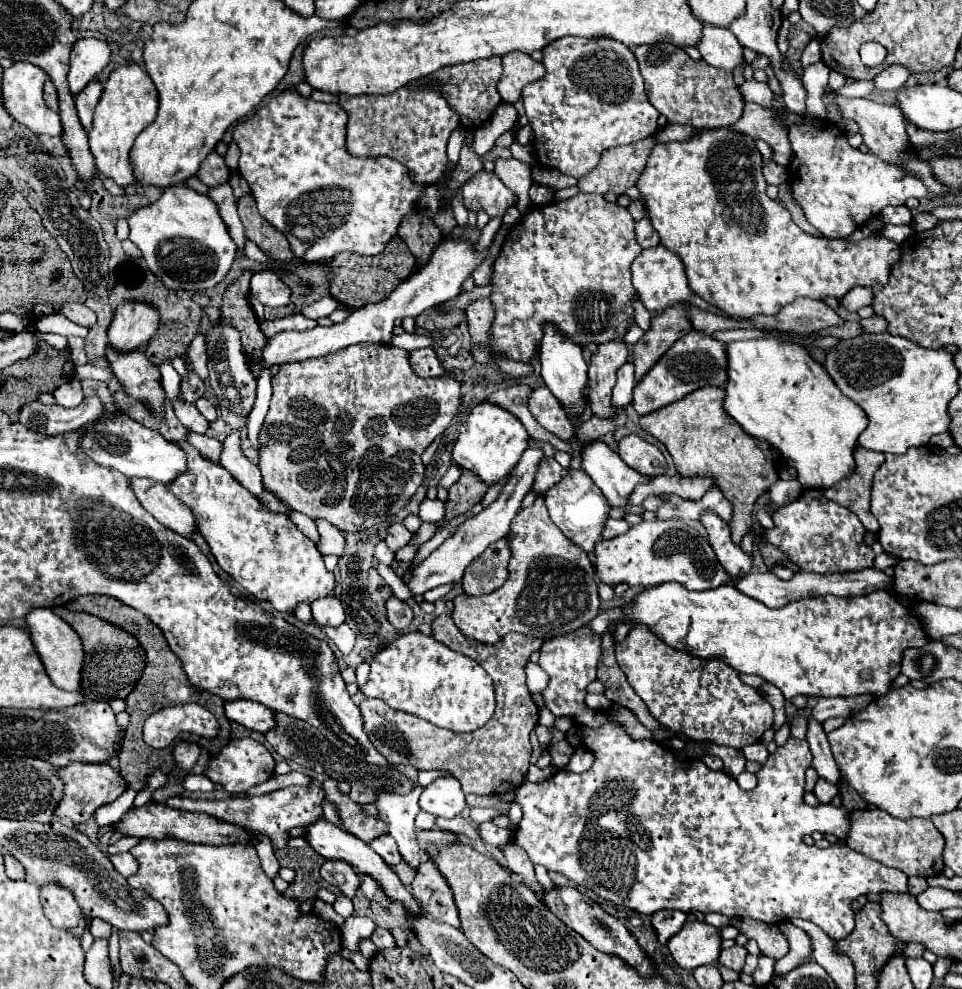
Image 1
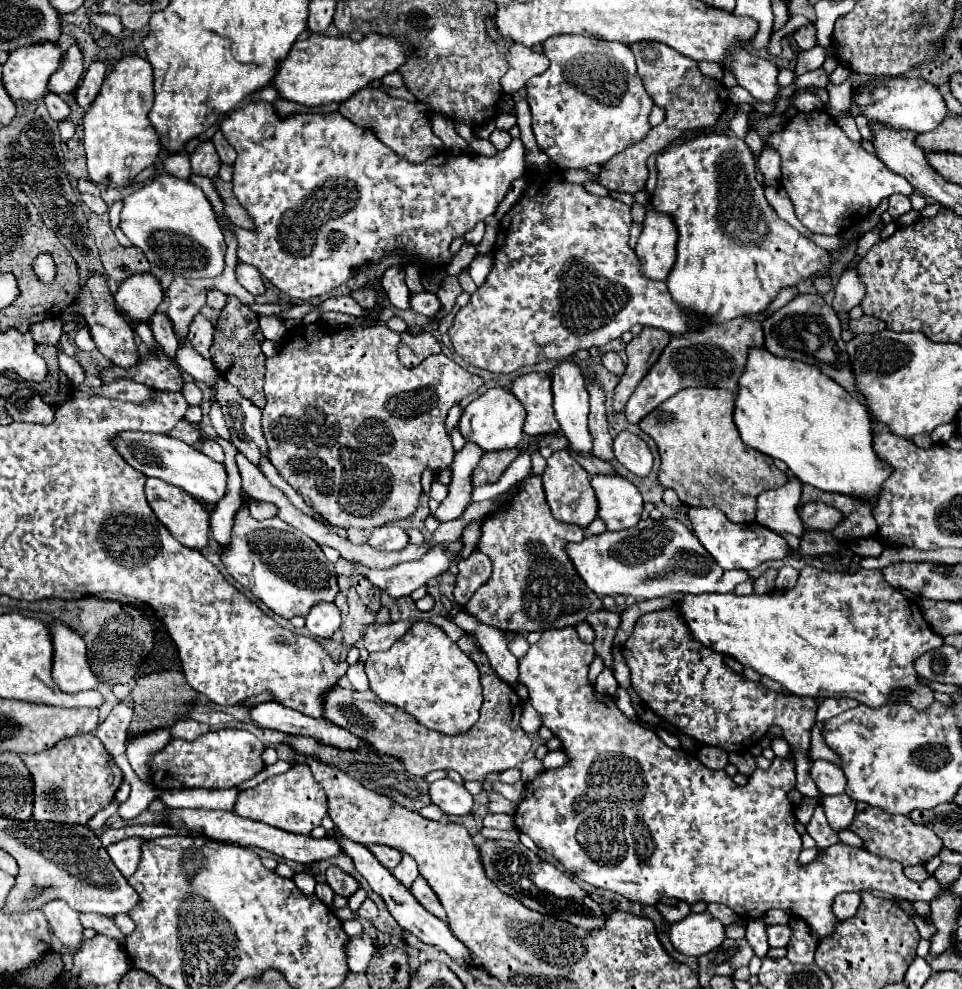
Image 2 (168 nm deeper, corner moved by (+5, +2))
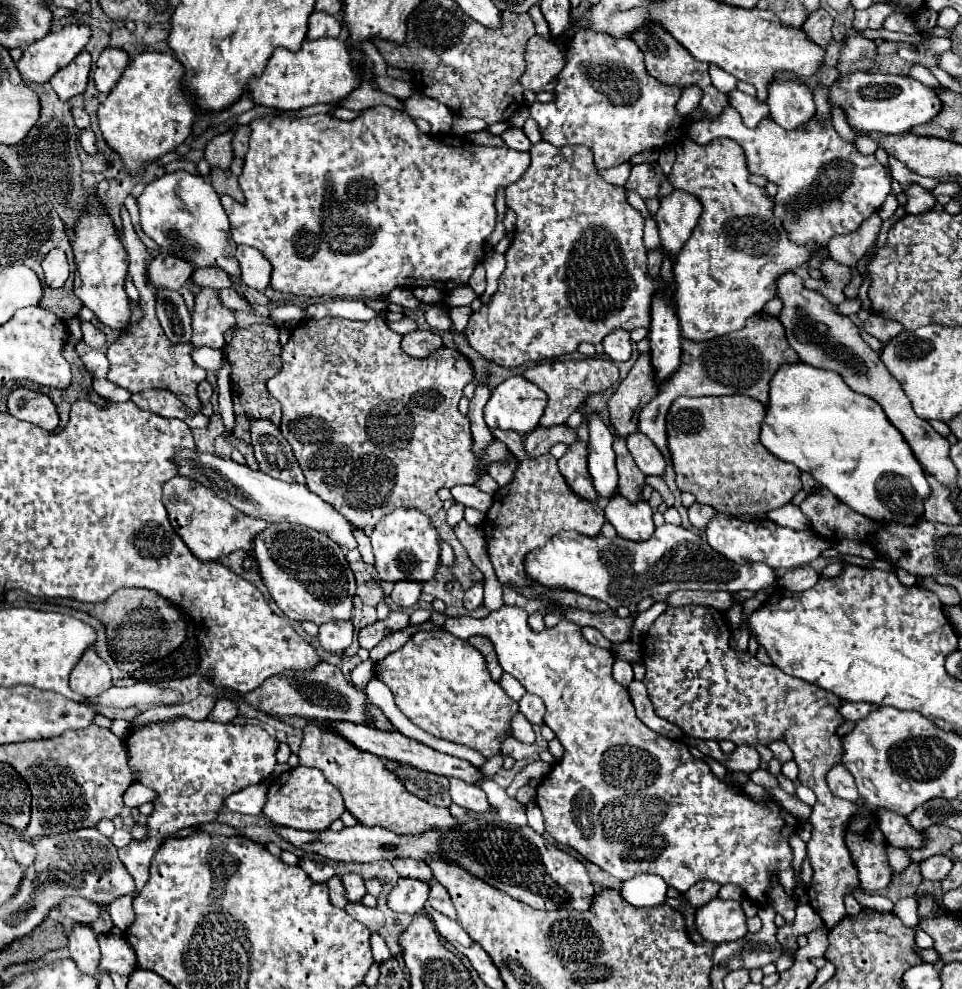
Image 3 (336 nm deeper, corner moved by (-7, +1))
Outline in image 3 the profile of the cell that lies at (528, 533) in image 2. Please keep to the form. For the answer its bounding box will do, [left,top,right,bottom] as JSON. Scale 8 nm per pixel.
[484,429,606,615]

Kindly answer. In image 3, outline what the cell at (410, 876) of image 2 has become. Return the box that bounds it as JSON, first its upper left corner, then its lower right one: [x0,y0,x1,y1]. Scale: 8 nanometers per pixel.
[388,877,428,913]

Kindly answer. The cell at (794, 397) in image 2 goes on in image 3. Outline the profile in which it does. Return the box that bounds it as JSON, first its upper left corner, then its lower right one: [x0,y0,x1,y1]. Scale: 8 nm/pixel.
[760,363,930,523]

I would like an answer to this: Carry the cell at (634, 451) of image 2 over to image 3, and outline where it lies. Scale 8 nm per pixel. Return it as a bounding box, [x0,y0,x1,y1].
[626,431,666,475]

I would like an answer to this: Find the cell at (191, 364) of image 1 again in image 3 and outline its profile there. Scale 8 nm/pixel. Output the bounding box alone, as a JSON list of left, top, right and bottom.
[192,287,236,347]

